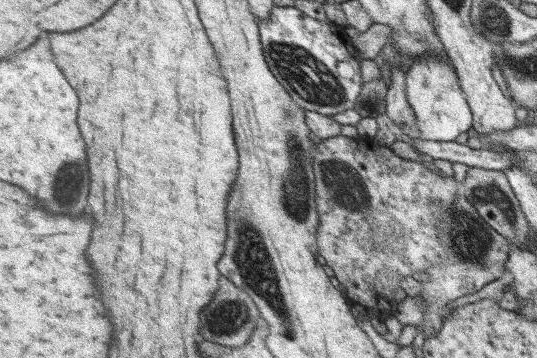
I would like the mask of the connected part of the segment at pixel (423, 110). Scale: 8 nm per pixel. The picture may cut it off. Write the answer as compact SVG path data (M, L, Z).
M436 55L422 56L414 60L410 69L407 71L407 93L409 103L414 109L414 122L418 128L418 138L436 142L454 141L458 134L466 132L470 126L473 126L473 113L469 109L468 100L464 97L461 90L460 80L457 78L456 70L453 68L455 59L442 55L438 60Z

